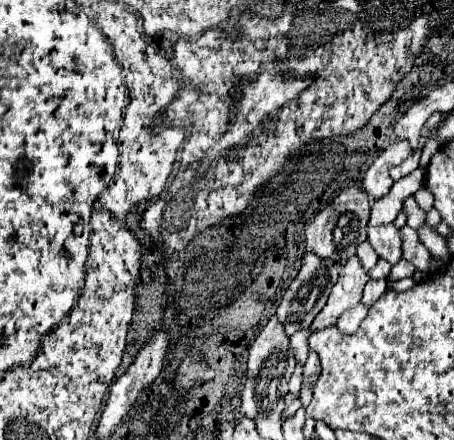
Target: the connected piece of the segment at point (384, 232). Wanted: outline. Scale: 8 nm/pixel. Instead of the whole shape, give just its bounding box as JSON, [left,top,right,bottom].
[367,225,401,265]

